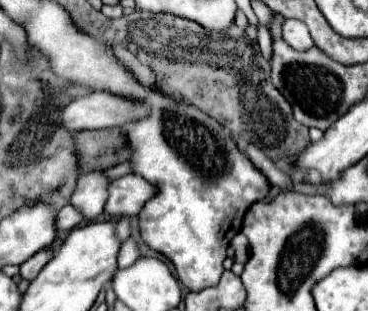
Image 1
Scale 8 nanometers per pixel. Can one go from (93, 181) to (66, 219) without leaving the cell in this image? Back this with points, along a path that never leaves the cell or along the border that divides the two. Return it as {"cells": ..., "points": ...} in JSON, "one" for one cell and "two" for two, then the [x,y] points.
{"cells":"two","points":[[68,205],[73,206],[73,208],[76,208],[78,210],[78,213],[81,214],[81,216],[84,218],[85,222]]}

